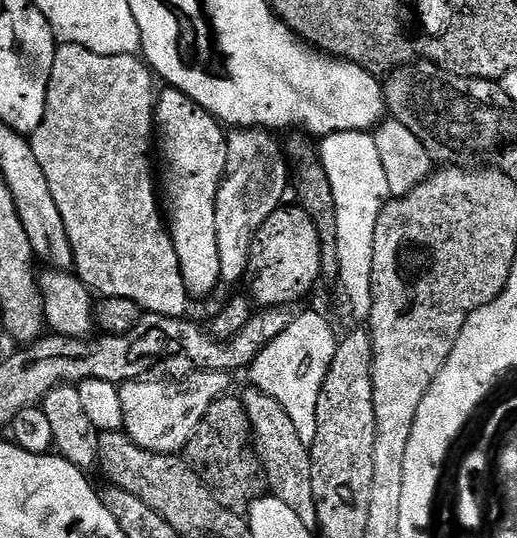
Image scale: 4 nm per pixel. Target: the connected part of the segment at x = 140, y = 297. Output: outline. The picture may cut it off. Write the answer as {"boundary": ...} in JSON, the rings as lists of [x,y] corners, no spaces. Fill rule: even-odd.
{"boundary":[[[79,44],[58,45],[55,52],[55,64],[51,68],[51,80],[47,88],[47,104],[43,124],[31,135],[35,160],[43,168],[43,176],[47,176],[47,184],[51,187],[51,196],[59,208],[59,216],[63,216],[63,225],[67,227],[67,240],[71,240],[73,249],[73,264],[75,273],[90,291],[106,298],[122,298],[131,300],[141,307],[142,311],[167,316],[168,318],[183,318],[190,312],[191,295],[185,287],[181,261],[175,250],[173,236],[167,229],[163,217],[163,207],[159,201],[159,182],[155,177],[155,115],[157,112],[158,87],[153,87],[155,75],[148,65],[138,55],[103,56],[99,52],[91,52]]]}

